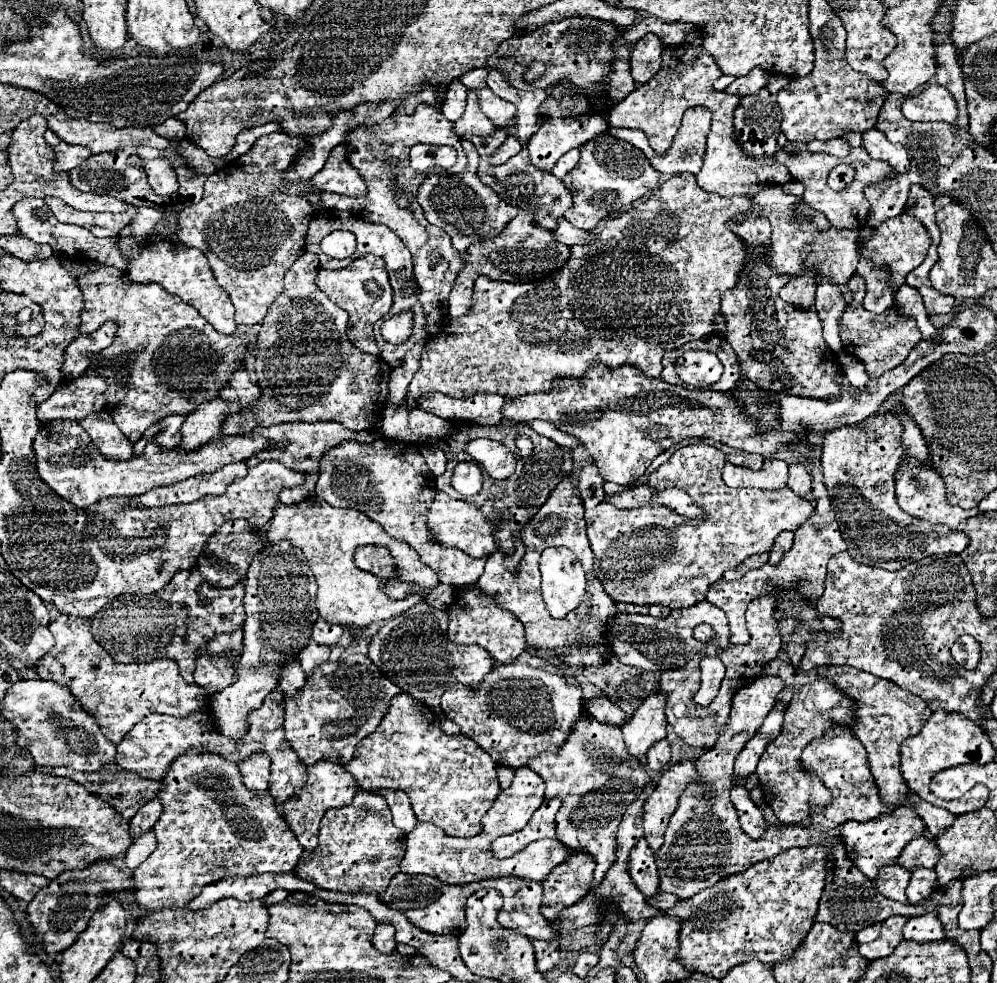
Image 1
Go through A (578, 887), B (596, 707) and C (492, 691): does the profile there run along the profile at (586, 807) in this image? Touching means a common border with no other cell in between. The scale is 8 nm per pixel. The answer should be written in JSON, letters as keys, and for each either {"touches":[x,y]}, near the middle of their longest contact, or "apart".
{"A":{"touches":[594,862]},"B":{"touches":[599,721]},"C":{"touches":[563,743]}}

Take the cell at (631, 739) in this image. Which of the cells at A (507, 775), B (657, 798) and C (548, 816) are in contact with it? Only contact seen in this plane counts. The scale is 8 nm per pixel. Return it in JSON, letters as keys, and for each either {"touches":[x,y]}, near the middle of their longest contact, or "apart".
{"A":"apart","B":"apart","C":"apart"}

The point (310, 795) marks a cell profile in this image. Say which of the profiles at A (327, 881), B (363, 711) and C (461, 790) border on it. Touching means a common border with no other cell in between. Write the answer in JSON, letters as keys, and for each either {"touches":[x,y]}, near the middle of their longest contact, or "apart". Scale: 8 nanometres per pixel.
{"A":{"touches":[332,808]},"B":{"touches":[326,760]},"C":{"touches":[352,775]}}

